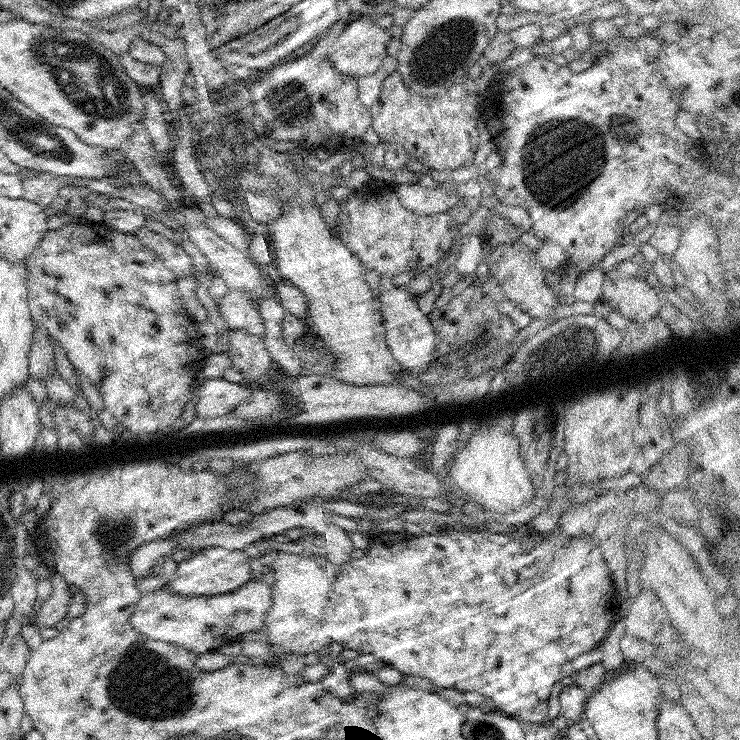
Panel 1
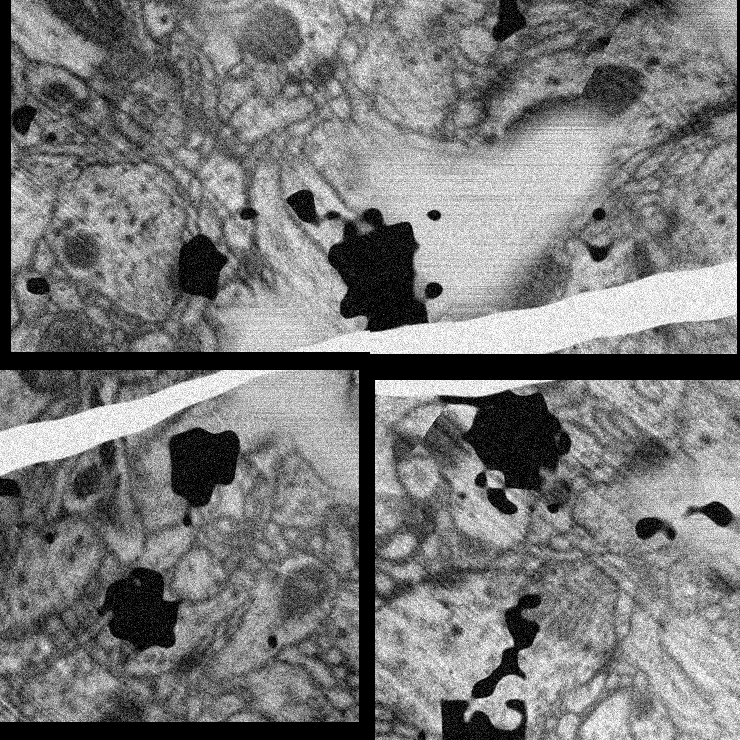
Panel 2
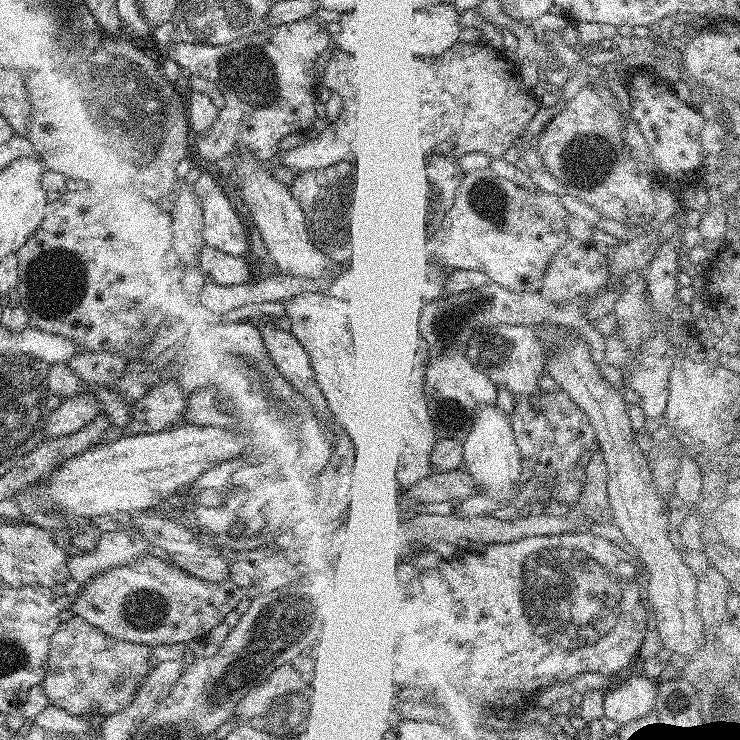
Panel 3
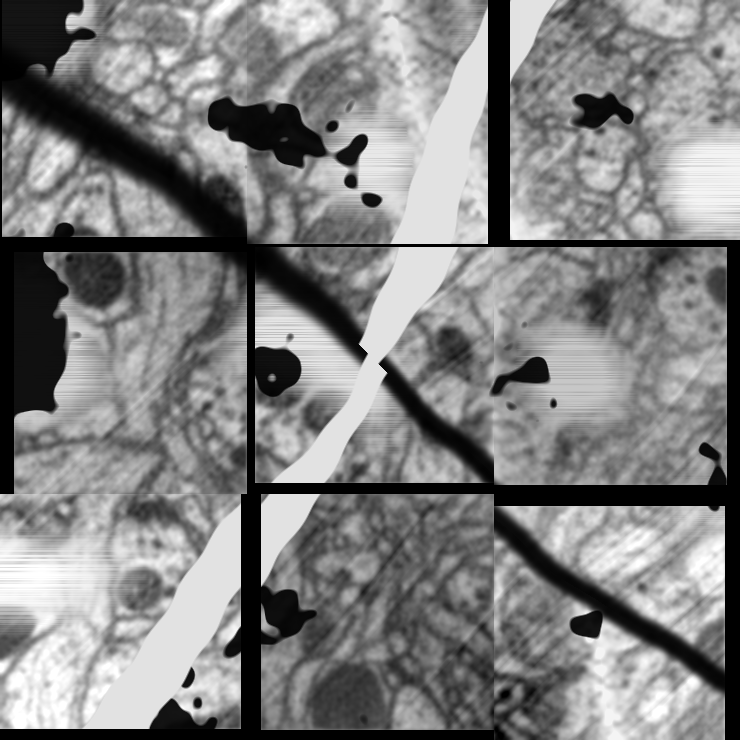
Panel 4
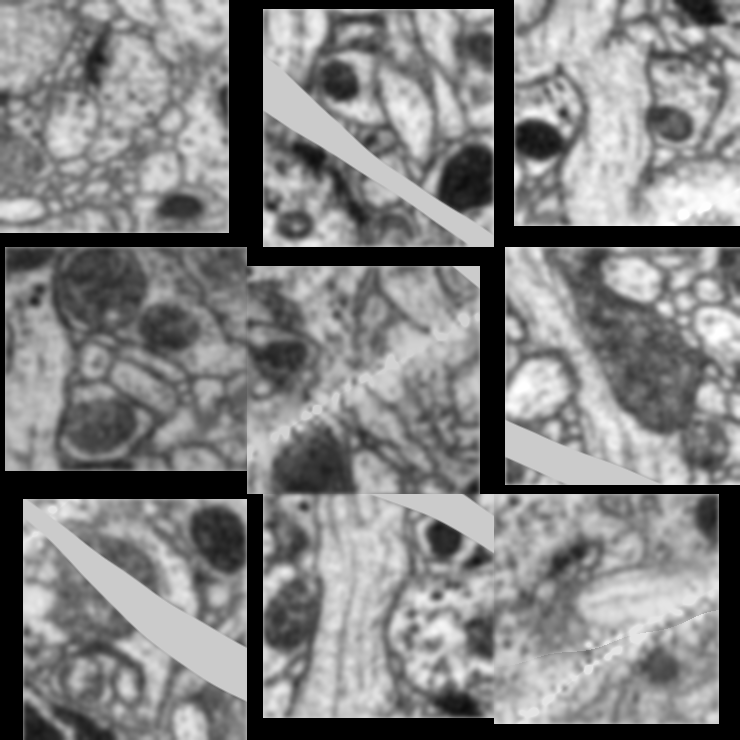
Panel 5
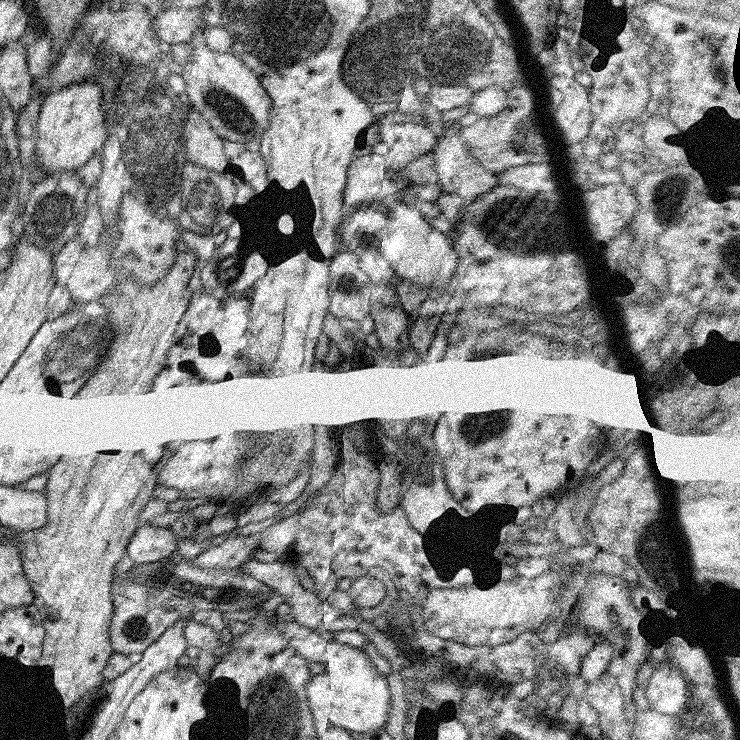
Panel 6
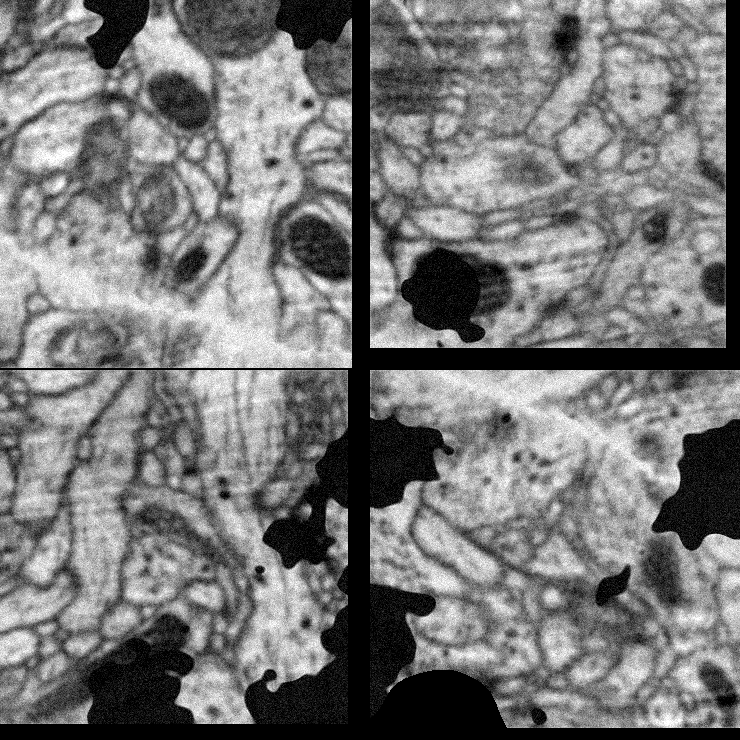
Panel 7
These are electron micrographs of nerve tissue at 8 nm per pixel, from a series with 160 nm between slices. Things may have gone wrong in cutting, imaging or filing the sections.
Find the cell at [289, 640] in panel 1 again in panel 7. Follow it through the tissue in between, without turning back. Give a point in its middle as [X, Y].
[198, 706]

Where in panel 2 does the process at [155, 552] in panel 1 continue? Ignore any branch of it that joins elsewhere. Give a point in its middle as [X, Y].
[102, 480]

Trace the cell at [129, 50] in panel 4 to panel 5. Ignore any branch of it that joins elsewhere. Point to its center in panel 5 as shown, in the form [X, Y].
[631, 277]

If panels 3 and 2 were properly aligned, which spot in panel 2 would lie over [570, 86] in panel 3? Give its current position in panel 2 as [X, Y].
[528, 66]

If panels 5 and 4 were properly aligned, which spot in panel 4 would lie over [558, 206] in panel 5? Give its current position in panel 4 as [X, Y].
[14, 693]

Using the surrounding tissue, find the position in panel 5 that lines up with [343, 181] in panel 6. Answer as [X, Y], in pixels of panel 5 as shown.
[63, 415]

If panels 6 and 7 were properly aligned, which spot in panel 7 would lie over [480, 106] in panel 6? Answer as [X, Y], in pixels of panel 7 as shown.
[428, 140]

